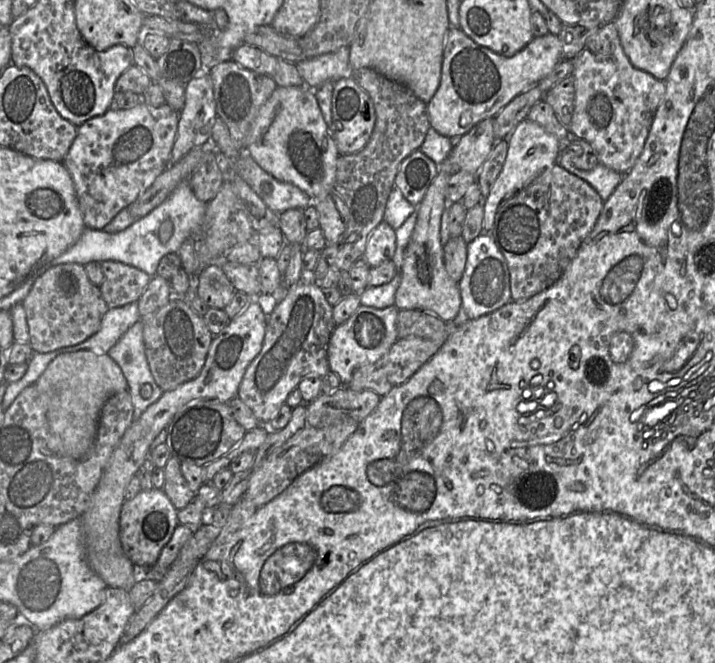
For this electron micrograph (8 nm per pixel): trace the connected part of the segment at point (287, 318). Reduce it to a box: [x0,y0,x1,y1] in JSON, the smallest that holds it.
[237,278,336,426]

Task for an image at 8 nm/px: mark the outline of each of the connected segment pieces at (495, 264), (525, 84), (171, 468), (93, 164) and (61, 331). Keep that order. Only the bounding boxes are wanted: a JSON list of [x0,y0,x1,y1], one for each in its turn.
[[458,233,511,319],[427,27,561,140],[162,457,196,510],[62,101,179,229],[21,263,109,353]]

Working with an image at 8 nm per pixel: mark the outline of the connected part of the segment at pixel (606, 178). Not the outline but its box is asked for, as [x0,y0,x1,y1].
[557,145,624,202]

